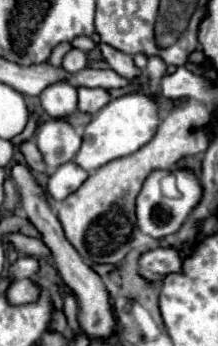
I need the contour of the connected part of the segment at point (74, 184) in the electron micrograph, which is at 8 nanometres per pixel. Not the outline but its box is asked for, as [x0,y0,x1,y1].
[47,162,87,200]

